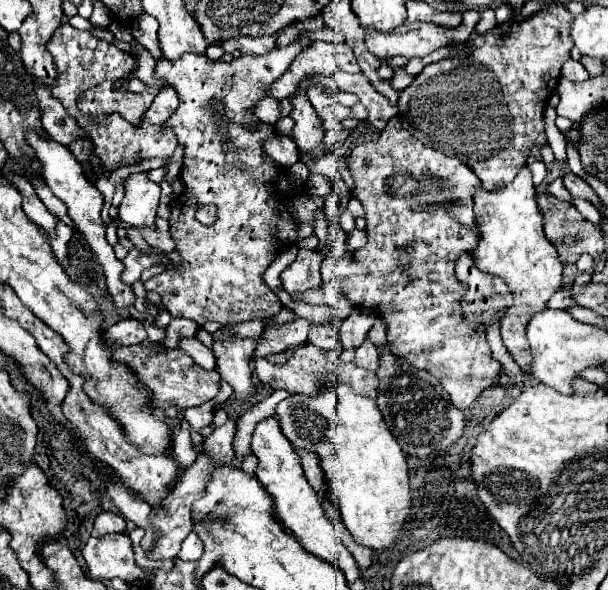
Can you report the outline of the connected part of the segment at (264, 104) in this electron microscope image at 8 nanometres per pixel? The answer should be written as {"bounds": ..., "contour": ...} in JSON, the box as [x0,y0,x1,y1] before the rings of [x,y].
{"bounds":[253,97,281,125],"contour":[[[265,97],[265,99],[261,99],[261,101],[255,105],[253,113],[255,113],[261,121],[275,125],[275,123],[279,121],[279,117],[281,117],[281,107],[279,107],[279,103],[281,103],[281,101],[275,99],[275,97]]]}

